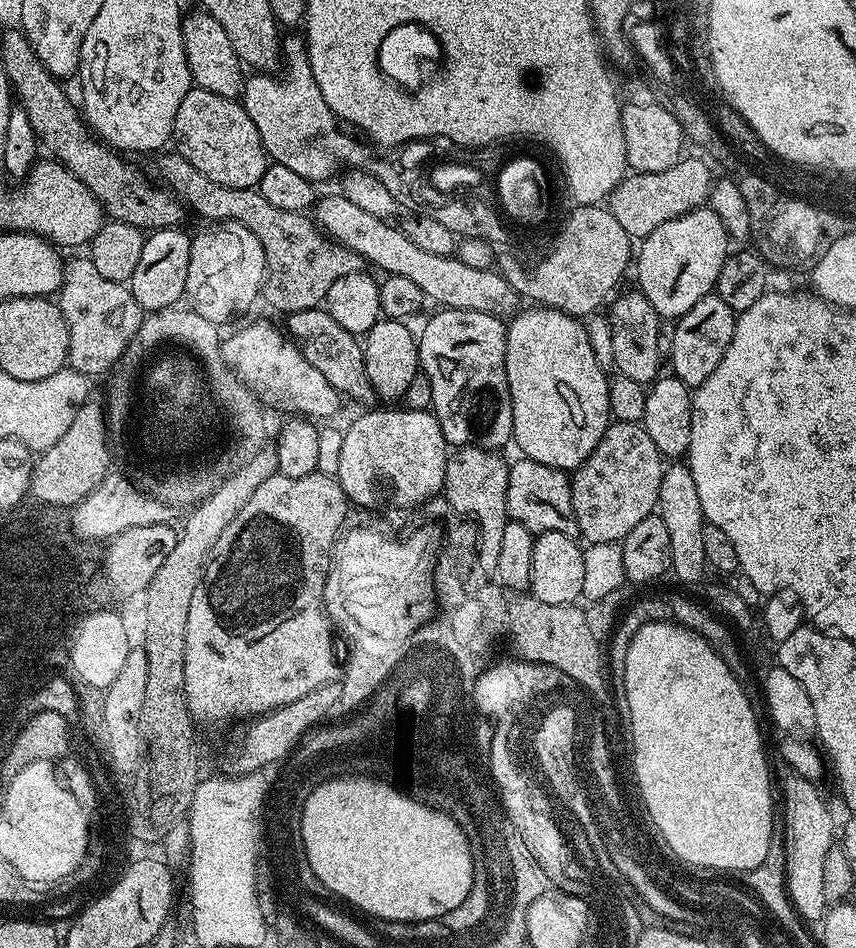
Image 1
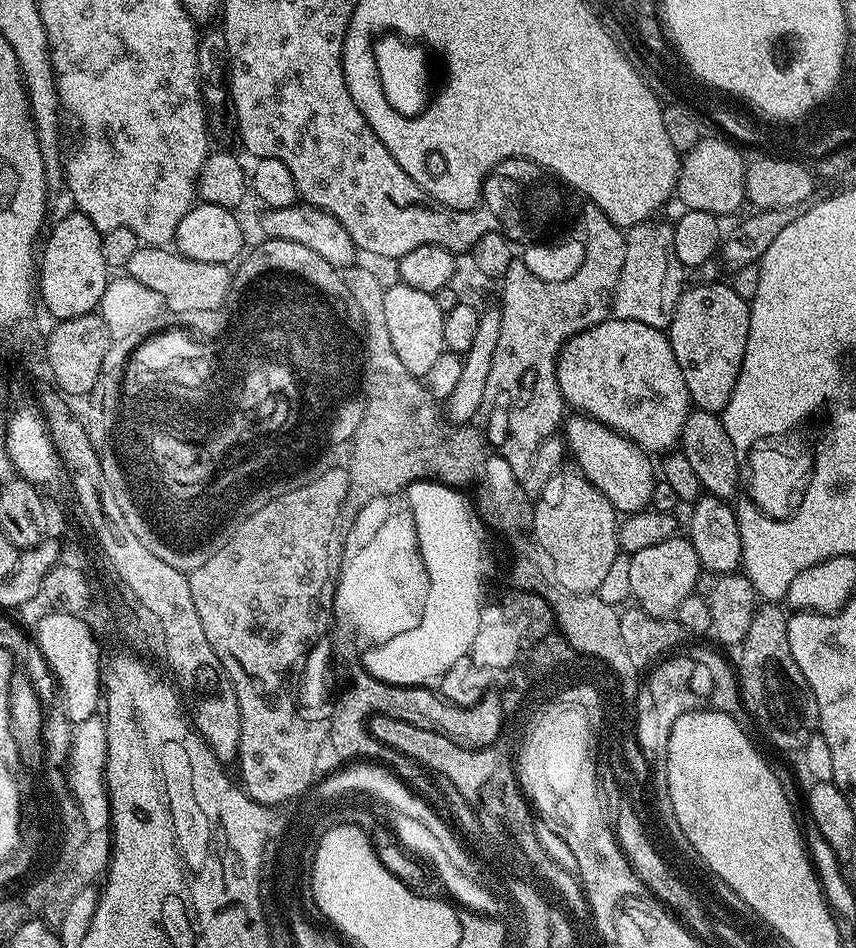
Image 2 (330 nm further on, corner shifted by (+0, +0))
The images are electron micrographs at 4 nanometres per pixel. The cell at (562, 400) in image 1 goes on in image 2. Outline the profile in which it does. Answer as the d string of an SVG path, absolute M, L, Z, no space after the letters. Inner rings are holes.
M572 414L567 417L562 428L562 437L571 458L573 456L576 459L575 467L610 501L617 513L643 512L653 503L658 483L657 477L652 477L653 457L643 448L639 448L633 440L619 436L613 428L607 428L602 422L592 420L583 414Z

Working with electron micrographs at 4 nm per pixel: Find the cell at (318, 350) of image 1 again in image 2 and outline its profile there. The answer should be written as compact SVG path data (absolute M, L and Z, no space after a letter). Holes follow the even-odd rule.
M141 246L130 258L126 274L134 282L142 282L146 290L162 294L165 309L180 316L189 310L210 310L214 314L219 313L228 301L234 272L229 265L191 260L168 246Z

